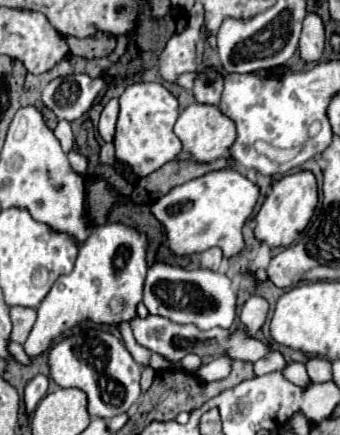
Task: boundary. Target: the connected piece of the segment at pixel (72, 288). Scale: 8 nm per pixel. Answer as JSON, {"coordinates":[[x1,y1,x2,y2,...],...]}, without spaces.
{"coordinates":[[109,223,95,227,81,243,73,271,61,275,41,301,37,321,23,345,25,353,29,357,43,355,55,337,79,325,81,321,93,321,111,327,131,323,137,317,137,305,143,295,143,281,147,273,145,247,147,237,127,225]]}

